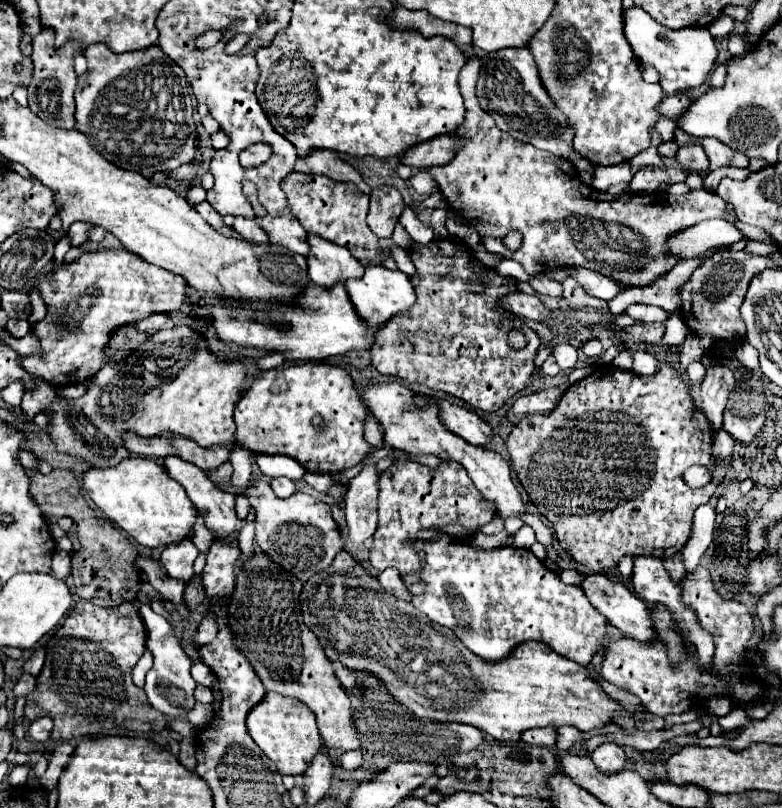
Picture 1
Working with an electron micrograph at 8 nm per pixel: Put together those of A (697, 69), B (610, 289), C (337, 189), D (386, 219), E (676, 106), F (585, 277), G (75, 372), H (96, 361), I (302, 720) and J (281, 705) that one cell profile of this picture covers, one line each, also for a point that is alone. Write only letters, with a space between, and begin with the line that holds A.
A
B F
C
D
E
G H
I J

